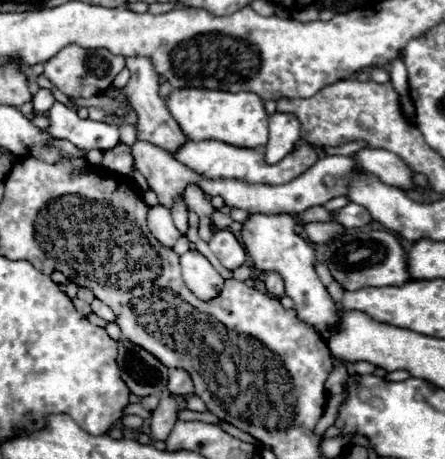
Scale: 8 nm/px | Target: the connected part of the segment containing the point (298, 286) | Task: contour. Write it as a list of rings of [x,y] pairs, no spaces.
[[[348,203],[346,207],[338,211],[328,211],[324,207],[312,207],[302,213],[276,213],[276,215],[264,215],[264,213],[250,213],[248,219],[242,223],[242,241],[252,257],[254,265],[262,271],[278,271],[286,283],[286,295],[292,297],[294,309],[302,321],[312,325],[324,339],[328,339],[328,329],[338,321],[338,307],[330,299],[326,287],[320,283],[316,271],[314,271],[314,249],[308,241],[304,241],[300,235],[294,233],[296,223],[314,223],[314,221],[336,221],[342,227],[362,227],[372,221],[370,213],[358,205]]]

